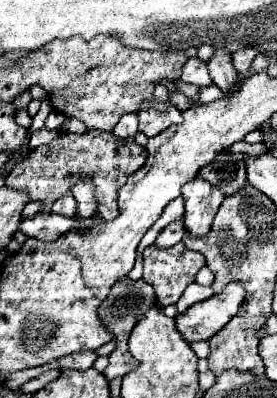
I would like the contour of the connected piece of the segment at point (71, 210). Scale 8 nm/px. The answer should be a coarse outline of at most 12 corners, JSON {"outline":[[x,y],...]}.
{"outline":[[67,194],[55,202],[55,214],[69,218],[77,216],[75,198]]}

